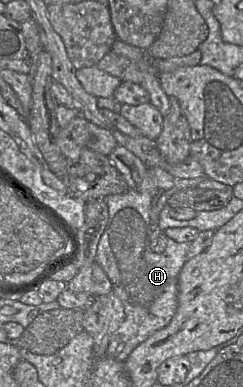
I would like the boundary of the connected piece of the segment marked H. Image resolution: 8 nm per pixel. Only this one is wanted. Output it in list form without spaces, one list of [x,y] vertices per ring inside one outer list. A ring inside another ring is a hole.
[[[128,190],[123,194],[113,194],[105,198],[108,208],[108,222],[99,240],[95,262],[99,264],[107,274],[113,292],[119,297],[124,306],[125,320],[111,335],[106,350],[106,356],[113,353],[117,359],[123,357],[123,362],[129,354],[154,332],[166,327],[176,313],[178,307],[178,276],[188,261],[186,258],[191,242],[178,243],[167,237],[164,232],[161,236],[166,243],[162,253],[155,253],[150,248],[150,234],[152,222],[150,222],[150,208],[153,192],[138,192]]]

